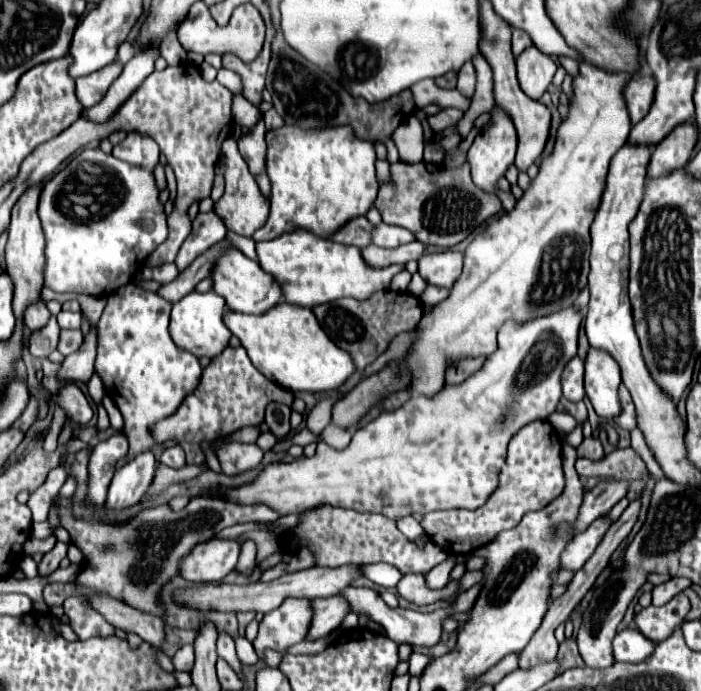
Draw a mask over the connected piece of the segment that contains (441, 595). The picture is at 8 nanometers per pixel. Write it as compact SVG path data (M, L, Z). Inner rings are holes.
M426 573L402 575L402 579L396 585L400 597L404 597L414 605L432 605L436 601L446 601L458 591L458 587L460 581L448 581L446 587L442 589L430 589L426 587Z

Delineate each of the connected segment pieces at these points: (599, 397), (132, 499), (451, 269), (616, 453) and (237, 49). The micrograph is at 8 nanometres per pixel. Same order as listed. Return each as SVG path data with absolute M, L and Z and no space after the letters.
M588 347L584 367L586 395L592 401L596 413L604 419L614 419L620 413L620 401L616 395L620 385L618 363L606 351Z
M148 453L138 455L120 471L114 473L114 479L108 489L106 507L120 511L136 505L140 497L146 493L148 485L152 483L156 473L156 459Z
M452 249L428 253L418 259L418 273L428 285L450 289L462 273L462 259L464 255Z
M632 447L614 449L608 457L602 457L598 461L578 457L576 471L580 477L610 477L610 479L626 479L630 483L636 479L650 477L646 463L634 453Z
M198 1L198 3L194 3L190 7L184 23L180 23L178 39L180 39L180 43L182 43L182 47L186 51L194 51L194 53L200 53L200 55L208 55L208 53L218 53L218 55L234 53L244 63L250 63L250 61L254 61L258 57L258 53L262 49L264 31L266 31L264 21L262 21L258 9L254 9L254 6L250 3L238 6L233 11L229 23L225 27L220 27L212 19L208 7L202 1Z

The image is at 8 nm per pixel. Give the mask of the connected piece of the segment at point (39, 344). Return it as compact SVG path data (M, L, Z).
M52 317L44 329L32 333L32 337L28 339L28 351L34 357L48 357L56 349L58 339L60 339L60 327L56 323L56 317Z

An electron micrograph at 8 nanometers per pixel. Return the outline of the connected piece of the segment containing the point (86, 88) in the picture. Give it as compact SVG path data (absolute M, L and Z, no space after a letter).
M120 61L110 63L108 67L102 67L100 71L94 71L92 75L76 79L76 95L84 107L92 107L98 101L102 101L104 93L112 85L112 81L122 73L124 65Z

